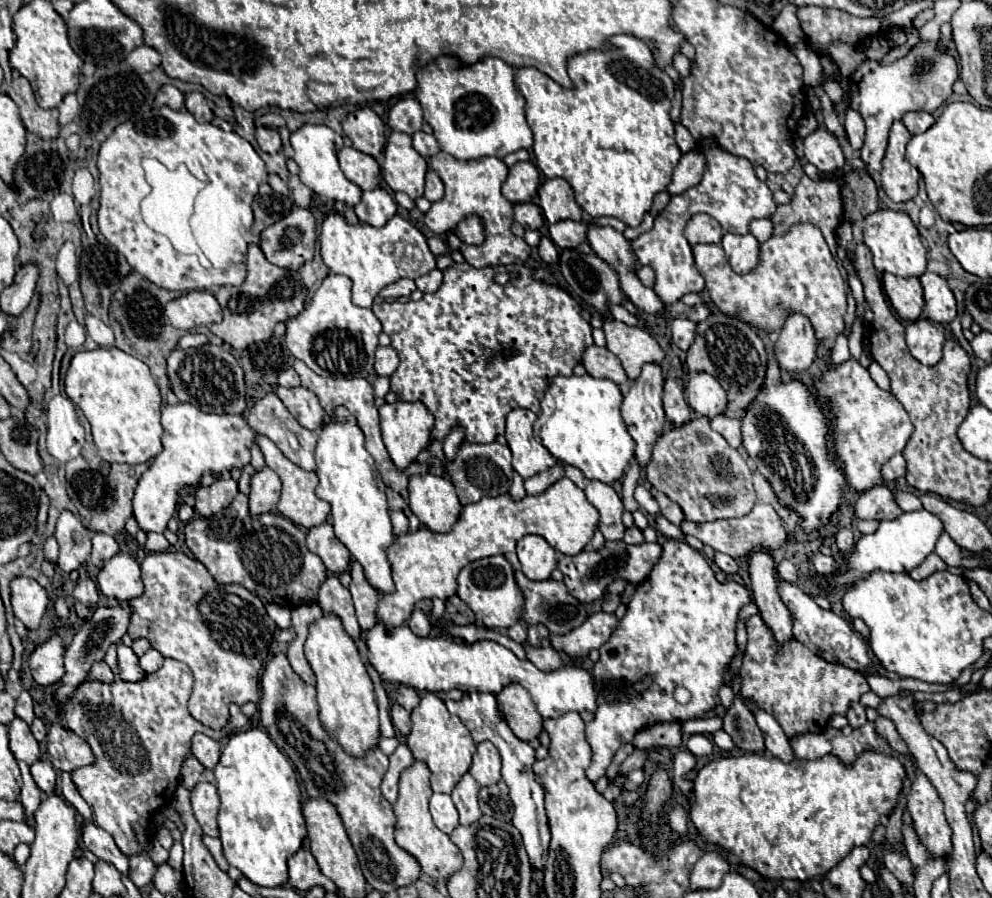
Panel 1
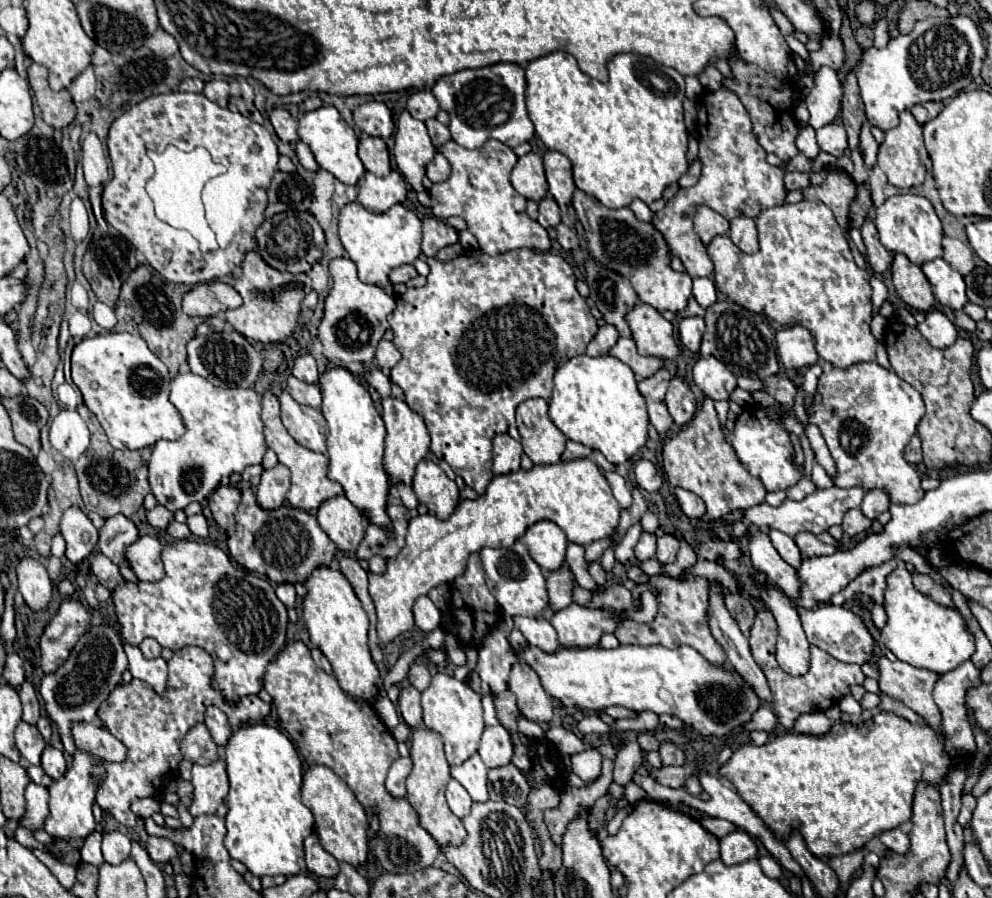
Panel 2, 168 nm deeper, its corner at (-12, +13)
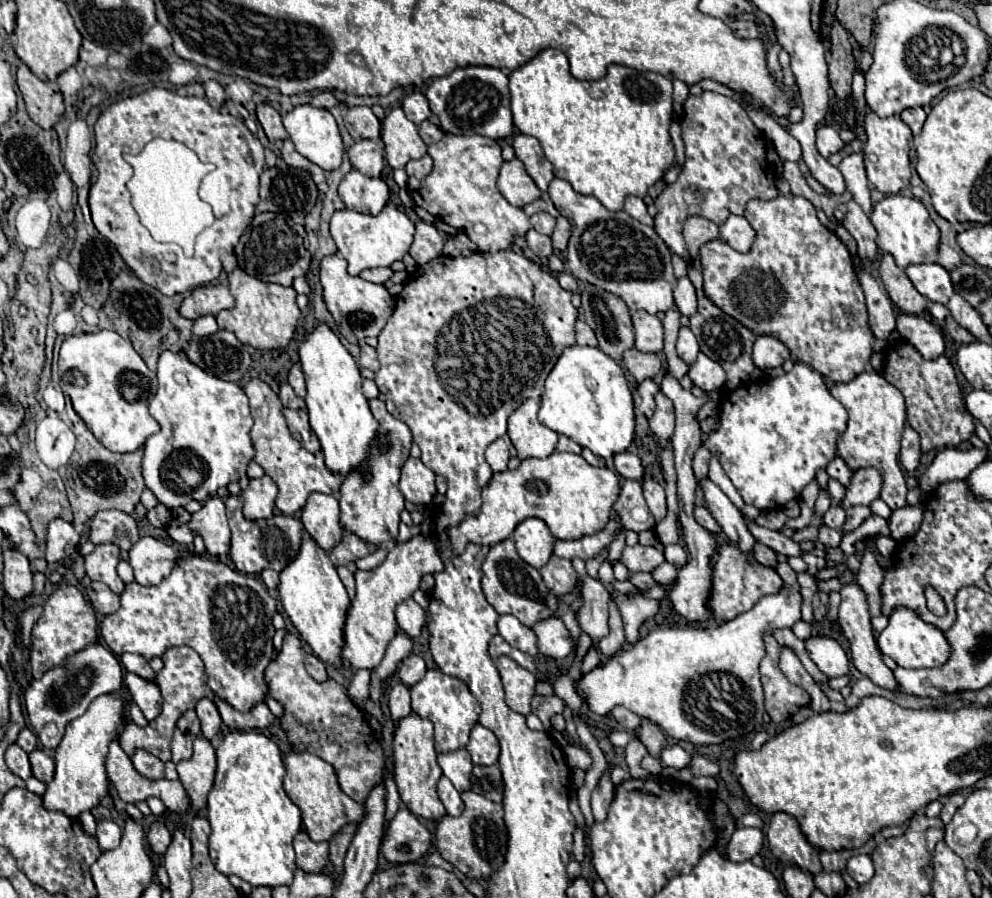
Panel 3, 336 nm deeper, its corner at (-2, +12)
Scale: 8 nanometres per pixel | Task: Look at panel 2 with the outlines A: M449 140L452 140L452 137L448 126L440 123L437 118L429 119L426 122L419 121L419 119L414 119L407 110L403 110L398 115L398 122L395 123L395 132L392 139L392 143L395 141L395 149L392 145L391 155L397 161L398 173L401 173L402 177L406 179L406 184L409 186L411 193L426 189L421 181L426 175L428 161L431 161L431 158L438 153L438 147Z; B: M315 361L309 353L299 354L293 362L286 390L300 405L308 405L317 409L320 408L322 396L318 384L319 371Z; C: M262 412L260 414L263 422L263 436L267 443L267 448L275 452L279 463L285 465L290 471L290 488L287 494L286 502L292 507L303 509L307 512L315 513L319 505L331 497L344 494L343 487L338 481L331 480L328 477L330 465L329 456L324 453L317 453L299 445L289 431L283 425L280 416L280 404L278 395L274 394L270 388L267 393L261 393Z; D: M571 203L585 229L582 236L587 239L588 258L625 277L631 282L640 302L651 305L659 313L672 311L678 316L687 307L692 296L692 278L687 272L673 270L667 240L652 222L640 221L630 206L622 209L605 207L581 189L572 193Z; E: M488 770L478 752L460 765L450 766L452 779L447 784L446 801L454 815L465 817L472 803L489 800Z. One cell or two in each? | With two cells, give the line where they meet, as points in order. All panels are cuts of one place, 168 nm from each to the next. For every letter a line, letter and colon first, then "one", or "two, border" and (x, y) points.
A: two, border (425, 122), (424, 125), (428, 137), (437, 148)
B: two, border (291, 374), (304, 382), (317, 384)
C: one
D: one
E: two, border (452, 779), (454, 778), (464, 788), (473, 802)

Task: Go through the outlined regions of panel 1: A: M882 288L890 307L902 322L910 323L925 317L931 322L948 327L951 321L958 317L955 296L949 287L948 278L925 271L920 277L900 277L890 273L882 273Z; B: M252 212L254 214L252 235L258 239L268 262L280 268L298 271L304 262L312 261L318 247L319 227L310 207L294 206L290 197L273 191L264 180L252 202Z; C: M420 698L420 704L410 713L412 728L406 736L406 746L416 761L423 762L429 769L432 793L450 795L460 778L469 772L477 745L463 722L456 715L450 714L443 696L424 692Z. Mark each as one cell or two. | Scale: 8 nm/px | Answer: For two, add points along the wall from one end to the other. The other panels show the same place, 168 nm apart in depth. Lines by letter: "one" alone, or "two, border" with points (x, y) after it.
A: two, border (919, 277), (918, 280), (923, 291), (924, 300), (922, 316)
B: two, border (294, 206), (283, 217), (269, 225), (258, 238)
C: one

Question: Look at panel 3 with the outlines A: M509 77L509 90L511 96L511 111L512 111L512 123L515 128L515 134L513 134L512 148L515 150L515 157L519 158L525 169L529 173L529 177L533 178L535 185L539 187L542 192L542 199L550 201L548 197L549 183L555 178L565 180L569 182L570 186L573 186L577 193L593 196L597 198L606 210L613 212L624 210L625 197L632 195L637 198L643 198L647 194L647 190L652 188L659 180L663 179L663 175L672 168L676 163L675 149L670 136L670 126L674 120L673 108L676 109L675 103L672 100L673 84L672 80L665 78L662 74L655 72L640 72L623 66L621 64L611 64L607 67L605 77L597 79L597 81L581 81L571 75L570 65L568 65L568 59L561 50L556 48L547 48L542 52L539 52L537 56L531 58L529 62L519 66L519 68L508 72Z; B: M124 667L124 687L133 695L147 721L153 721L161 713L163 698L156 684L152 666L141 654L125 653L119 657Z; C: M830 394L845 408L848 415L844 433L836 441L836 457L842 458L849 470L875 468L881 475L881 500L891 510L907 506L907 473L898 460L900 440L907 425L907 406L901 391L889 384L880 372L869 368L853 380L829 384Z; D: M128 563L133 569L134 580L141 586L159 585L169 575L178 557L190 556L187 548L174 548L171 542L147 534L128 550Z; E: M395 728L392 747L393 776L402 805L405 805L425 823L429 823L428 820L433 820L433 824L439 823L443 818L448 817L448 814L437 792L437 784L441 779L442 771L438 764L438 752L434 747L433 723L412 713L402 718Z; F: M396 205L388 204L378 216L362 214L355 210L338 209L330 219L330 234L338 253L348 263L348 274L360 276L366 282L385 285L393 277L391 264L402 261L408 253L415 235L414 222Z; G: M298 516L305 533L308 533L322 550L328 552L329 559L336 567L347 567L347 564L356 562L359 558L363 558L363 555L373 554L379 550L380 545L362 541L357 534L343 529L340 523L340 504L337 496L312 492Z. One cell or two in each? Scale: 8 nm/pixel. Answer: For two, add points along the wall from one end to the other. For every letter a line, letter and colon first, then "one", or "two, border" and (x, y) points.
A: two, border (515, 132), (532, 135), (536, 139), (544, 157), (552, 165), (556, 177)
B: two, border (125, 672), (137, 673), (153, 681)
C: one
D: one
E: one
F: two, border (389, 267), (370, 267), (364, 269), (360, 275)
G: two, border (346, 531), (330, 550), (330, 553)

